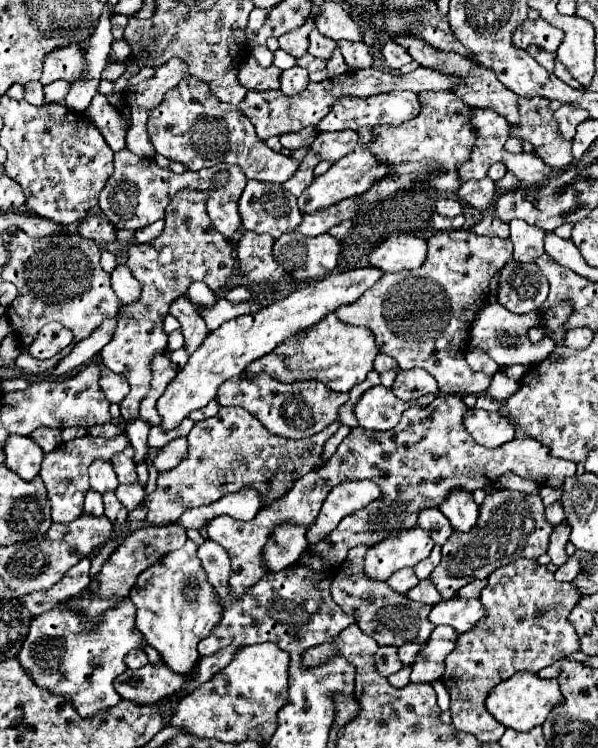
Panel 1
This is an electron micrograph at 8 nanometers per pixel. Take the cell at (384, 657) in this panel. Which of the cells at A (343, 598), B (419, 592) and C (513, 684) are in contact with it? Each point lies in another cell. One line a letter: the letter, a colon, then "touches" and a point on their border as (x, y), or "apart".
A: touches (388, 646)
B: apart
C: apart

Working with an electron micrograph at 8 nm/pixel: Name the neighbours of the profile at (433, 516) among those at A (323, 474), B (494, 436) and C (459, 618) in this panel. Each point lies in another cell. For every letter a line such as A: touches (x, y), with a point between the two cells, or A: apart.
A: touches (422, 509)
B: apart
C: apart

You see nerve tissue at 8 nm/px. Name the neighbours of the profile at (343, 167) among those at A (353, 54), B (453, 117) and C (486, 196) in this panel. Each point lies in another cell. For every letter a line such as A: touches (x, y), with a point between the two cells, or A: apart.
A: apart
B: touches (371, 184)
C: apart

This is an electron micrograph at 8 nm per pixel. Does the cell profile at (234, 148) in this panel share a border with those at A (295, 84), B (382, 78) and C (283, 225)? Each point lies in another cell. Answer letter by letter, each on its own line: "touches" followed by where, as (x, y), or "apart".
A: apart
B: touches (251, 123)
C: touches (265, 182)

